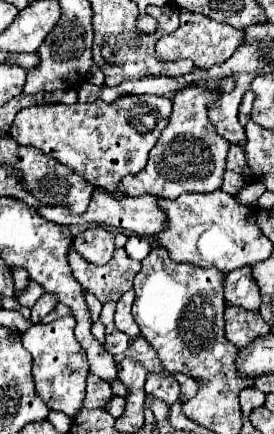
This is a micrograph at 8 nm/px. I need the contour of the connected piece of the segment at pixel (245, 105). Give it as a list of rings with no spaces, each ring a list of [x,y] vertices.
[[[248,90],[240,102],[240,108],[238,108],[238,120],[242,126],[246,126],[250,122],[250,110],[252,110],[252,102],[254,102],[254,92]]]

